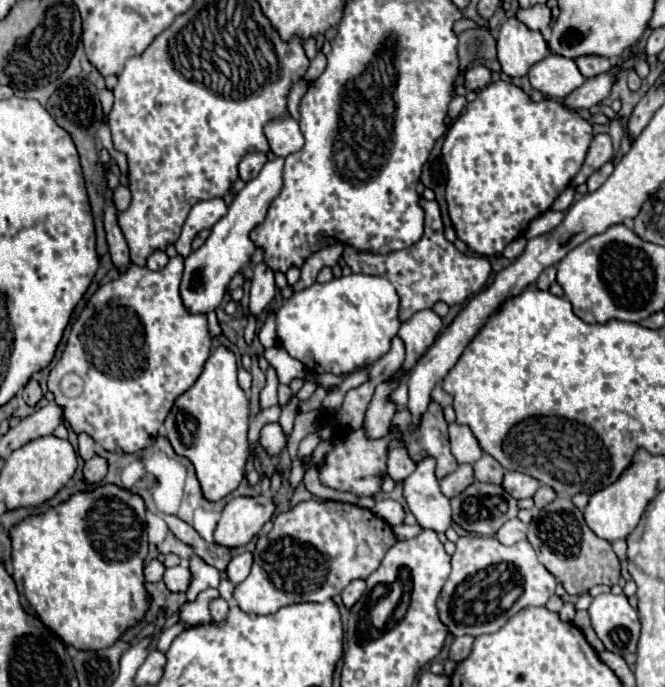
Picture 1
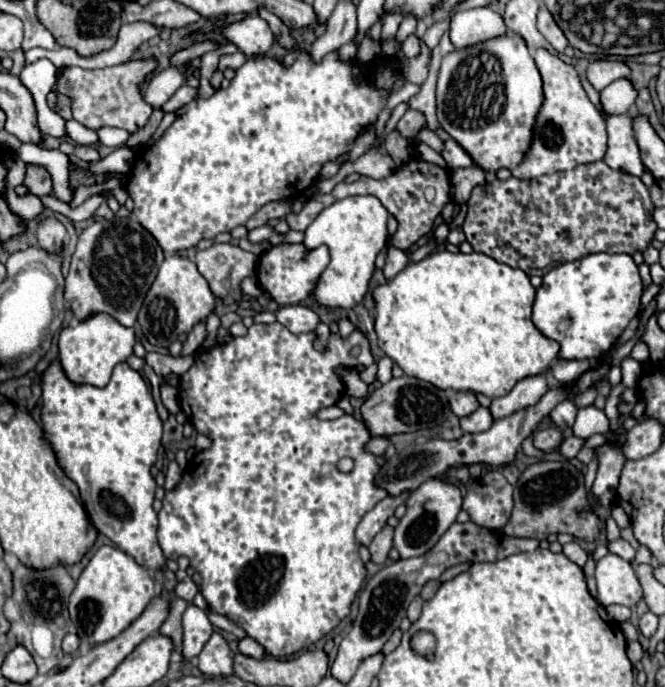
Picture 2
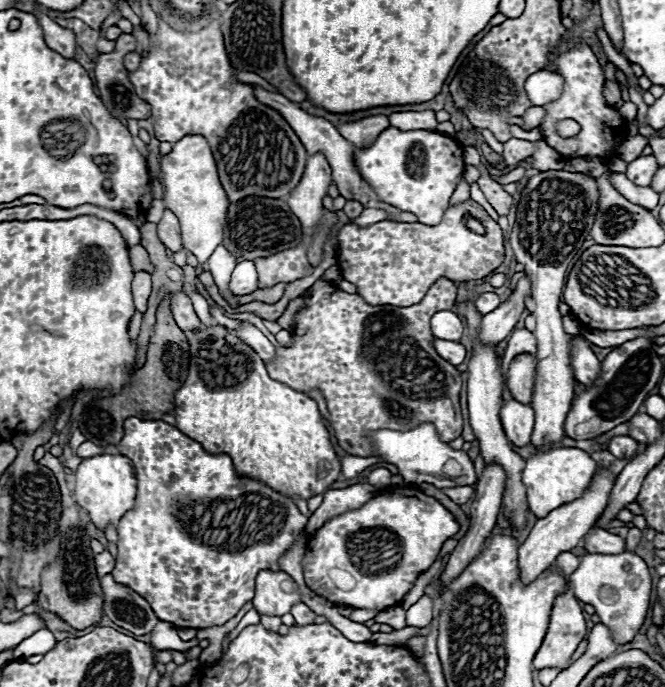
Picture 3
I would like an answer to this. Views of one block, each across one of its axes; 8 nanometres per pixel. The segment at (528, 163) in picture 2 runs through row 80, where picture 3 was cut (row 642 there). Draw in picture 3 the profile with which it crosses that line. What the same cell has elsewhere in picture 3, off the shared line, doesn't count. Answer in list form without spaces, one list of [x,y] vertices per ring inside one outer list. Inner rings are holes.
[[[572,588],[556,598],[550,626],[544,636],[540,650],[534,656],[534,668],[560,668],[566,670],[570,666],[570,658],[578,644],[586,636],[586,622],[580,608],[580,602],[572,596]]]

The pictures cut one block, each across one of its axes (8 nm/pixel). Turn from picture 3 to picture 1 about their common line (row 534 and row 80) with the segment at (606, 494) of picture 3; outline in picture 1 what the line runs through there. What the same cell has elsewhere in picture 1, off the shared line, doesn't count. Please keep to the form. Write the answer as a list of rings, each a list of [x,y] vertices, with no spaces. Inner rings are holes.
[[[550,54],[528,70],[528,80],[532,90],[538,90],[548,94],[550,98],[562,100],[564,96],[580,88],[586,78],[580,74],[574,60]]]

